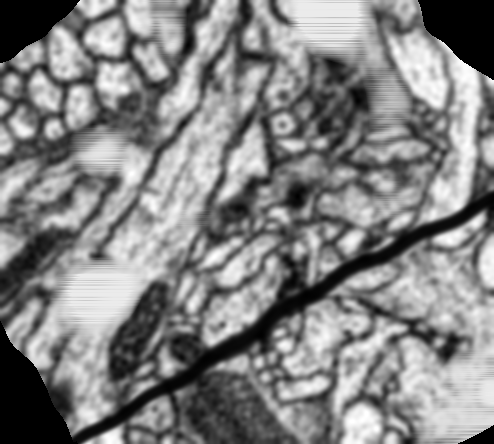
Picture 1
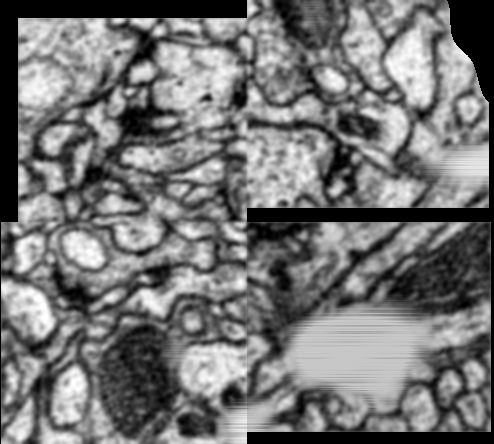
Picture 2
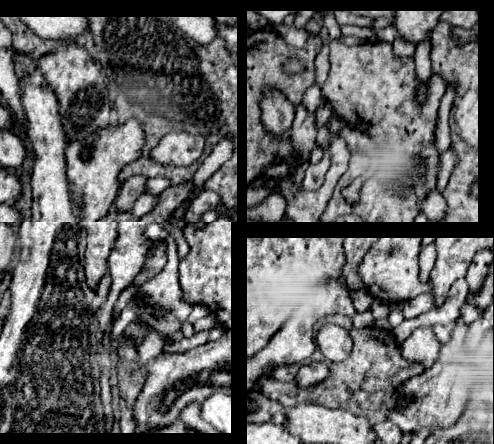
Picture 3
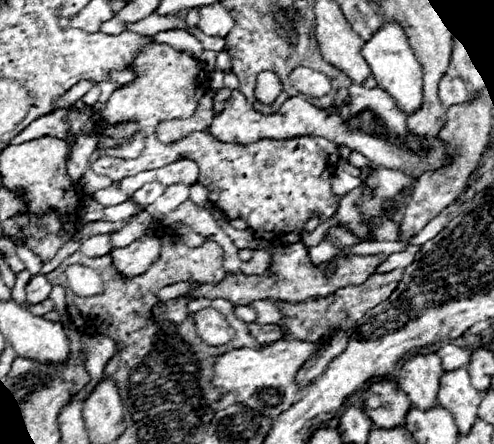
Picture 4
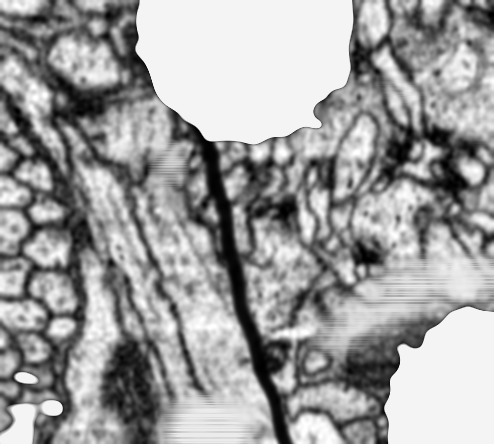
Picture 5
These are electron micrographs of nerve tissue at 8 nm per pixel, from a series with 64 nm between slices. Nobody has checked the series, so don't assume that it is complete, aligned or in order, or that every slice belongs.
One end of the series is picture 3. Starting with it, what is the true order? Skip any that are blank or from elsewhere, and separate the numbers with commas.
3, 4, 2, 5, 1

